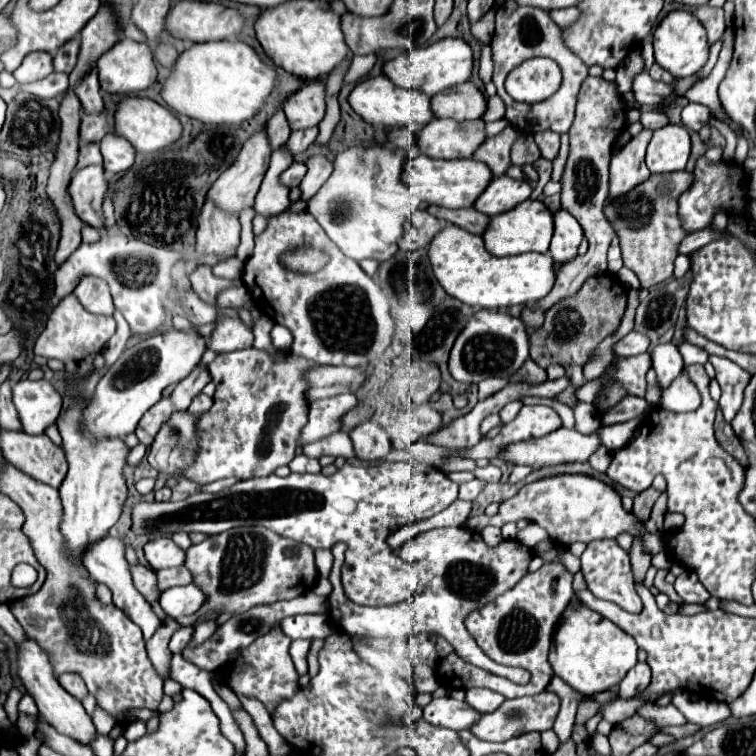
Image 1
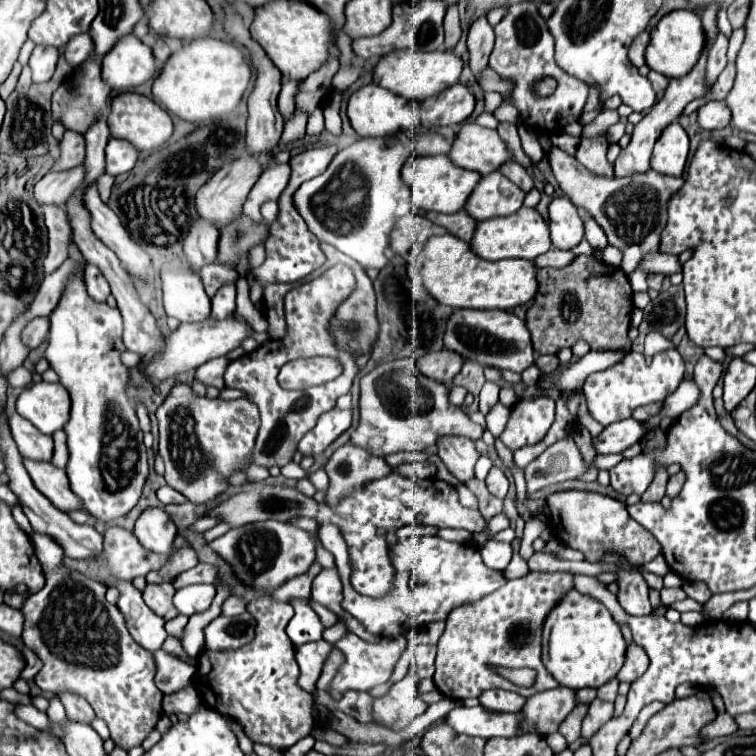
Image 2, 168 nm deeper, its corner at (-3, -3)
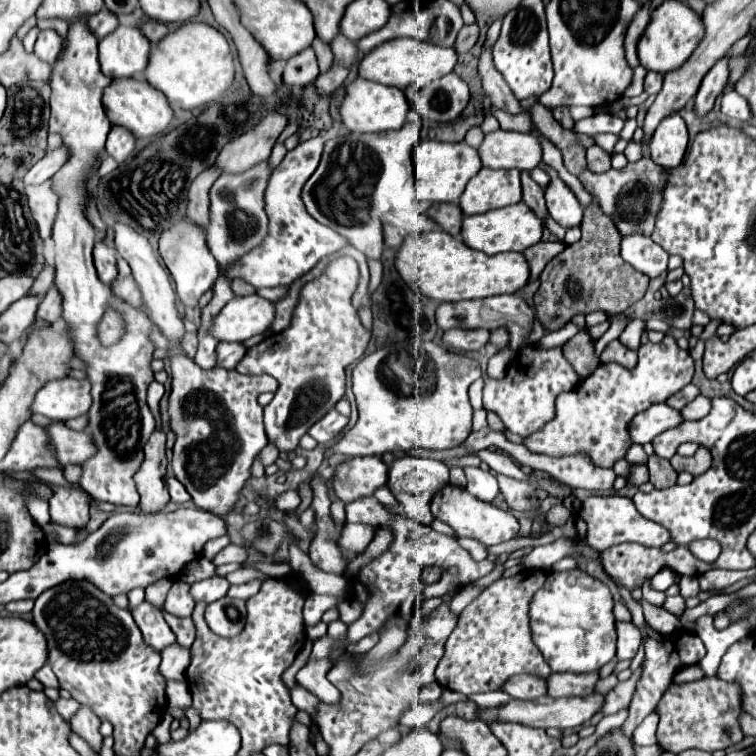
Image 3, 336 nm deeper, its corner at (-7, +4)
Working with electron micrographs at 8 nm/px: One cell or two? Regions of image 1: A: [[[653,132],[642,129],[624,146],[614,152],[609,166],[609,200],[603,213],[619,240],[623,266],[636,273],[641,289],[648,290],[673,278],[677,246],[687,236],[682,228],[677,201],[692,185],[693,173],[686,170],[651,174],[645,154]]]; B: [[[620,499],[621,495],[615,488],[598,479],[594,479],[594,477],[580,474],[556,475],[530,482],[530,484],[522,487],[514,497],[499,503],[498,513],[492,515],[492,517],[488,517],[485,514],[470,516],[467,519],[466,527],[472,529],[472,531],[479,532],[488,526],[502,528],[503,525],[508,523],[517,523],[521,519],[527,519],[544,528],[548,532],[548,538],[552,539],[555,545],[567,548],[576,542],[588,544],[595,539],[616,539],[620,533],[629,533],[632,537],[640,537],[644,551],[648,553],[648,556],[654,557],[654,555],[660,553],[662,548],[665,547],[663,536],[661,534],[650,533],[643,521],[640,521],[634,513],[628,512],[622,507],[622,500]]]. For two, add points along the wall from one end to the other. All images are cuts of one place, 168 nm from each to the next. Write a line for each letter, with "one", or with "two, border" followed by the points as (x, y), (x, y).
A: two, border (651, 174), (625, 194), (609, 200)
B: one

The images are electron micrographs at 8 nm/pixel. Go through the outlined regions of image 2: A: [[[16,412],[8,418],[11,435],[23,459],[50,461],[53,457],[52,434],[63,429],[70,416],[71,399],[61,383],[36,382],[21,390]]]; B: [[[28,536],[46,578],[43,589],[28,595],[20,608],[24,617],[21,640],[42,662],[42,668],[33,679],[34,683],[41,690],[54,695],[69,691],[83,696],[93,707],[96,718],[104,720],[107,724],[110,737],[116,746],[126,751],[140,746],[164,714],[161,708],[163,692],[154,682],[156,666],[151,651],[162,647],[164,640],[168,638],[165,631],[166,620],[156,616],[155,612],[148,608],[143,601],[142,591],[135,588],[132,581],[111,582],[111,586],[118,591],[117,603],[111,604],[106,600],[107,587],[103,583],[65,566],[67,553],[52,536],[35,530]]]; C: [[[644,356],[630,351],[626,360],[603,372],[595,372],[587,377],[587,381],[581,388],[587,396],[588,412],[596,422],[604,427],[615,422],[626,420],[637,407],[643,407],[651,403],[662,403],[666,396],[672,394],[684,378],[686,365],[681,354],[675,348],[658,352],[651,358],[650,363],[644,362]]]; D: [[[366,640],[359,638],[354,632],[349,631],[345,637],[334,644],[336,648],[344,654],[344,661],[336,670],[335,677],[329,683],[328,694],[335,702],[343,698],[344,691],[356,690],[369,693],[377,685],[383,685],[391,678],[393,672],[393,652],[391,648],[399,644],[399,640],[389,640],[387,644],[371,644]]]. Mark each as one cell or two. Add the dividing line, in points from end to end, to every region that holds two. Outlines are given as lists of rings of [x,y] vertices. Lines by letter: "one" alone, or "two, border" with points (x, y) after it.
A: two, border (16, 412), (28, 419), (42, 433), (51, 435)
B: two, border (116, 604), (131, 637), (136, 643), (150, 651)
C: one
D: one

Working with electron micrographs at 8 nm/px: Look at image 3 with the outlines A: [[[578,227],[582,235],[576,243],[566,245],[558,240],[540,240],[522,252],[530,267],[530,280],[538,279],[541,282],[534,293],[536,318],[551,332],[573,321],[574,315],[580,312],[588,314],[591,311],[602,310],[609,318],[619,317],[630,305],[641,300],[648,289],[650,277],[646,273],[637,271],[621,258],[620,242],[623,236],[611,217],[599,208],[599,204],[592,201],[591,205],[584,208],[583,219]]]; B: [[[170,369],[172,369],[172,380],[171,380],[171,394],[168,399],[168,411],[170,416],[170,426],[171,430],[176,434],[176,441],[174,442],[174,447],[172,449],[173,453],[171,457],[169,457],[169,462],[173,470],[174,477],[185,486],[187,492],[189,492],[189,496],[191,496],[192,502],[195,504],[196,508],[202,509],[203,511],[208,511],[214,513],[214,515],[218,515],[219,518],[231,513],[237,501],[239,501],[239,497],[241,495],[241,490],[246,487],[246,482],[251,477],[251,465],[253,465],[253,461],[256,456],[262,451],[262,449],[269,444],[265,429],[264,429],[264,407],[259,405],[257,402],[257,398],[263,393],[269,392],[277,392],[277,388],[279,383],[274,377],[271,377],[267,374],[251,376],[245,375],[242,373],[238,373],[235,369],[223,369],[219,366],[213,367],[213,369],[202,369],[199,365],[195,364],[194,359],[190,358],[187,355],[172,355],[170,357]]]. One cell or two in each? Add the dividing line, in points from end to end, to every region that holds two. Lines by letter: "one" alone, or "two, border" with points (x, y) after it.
A: two, border (566, 246), (542, 269), (538, 278)
B: one

